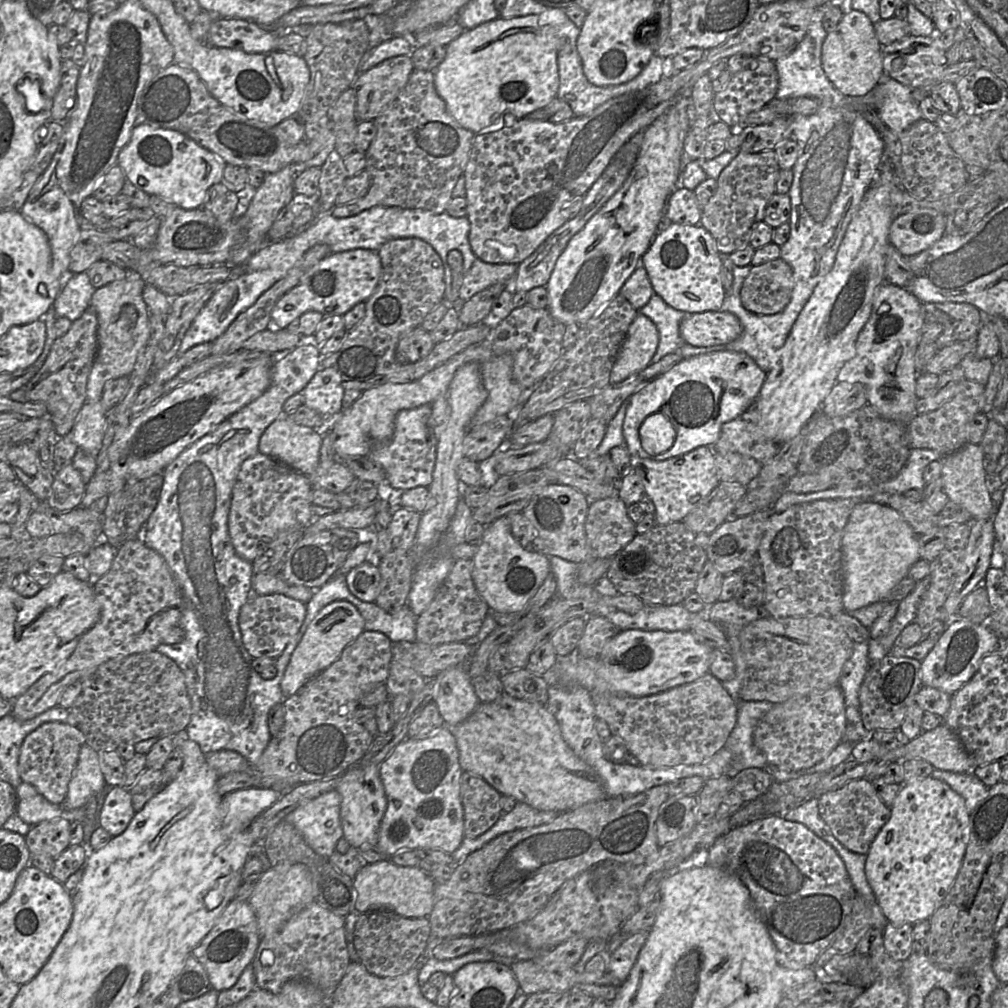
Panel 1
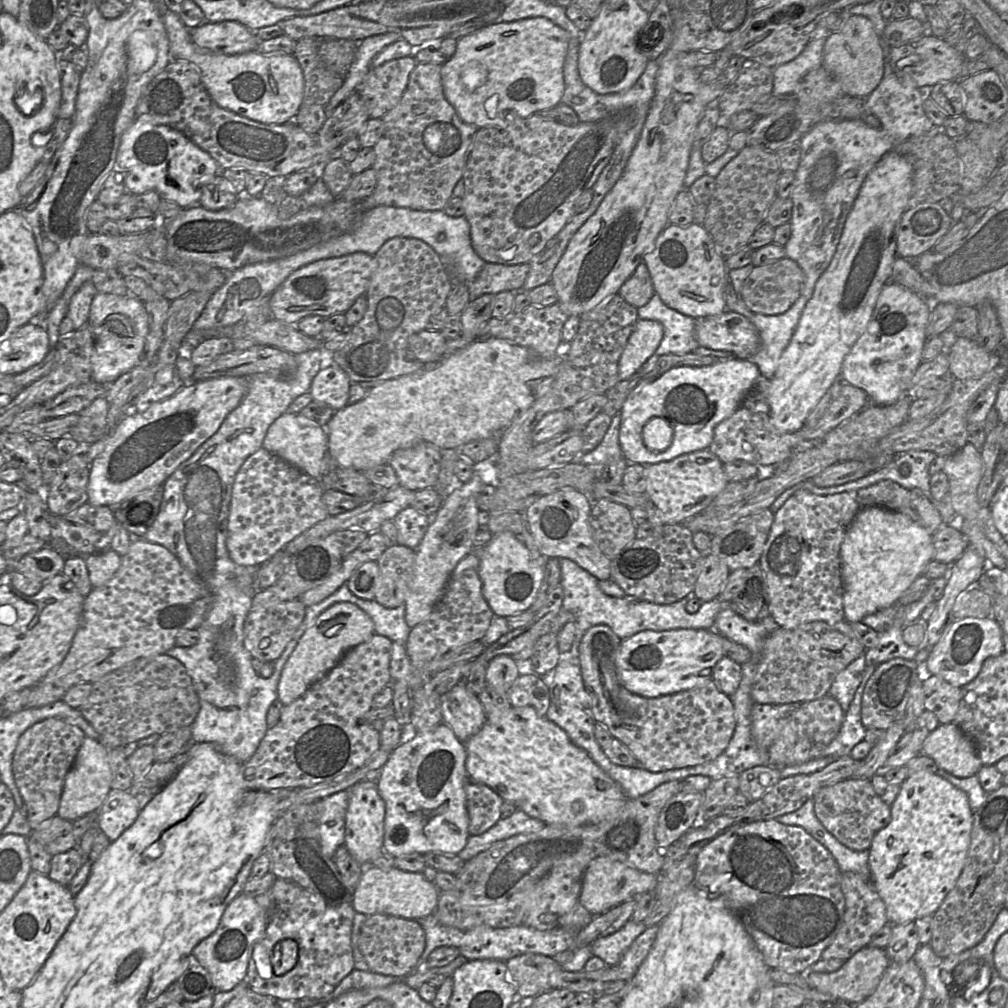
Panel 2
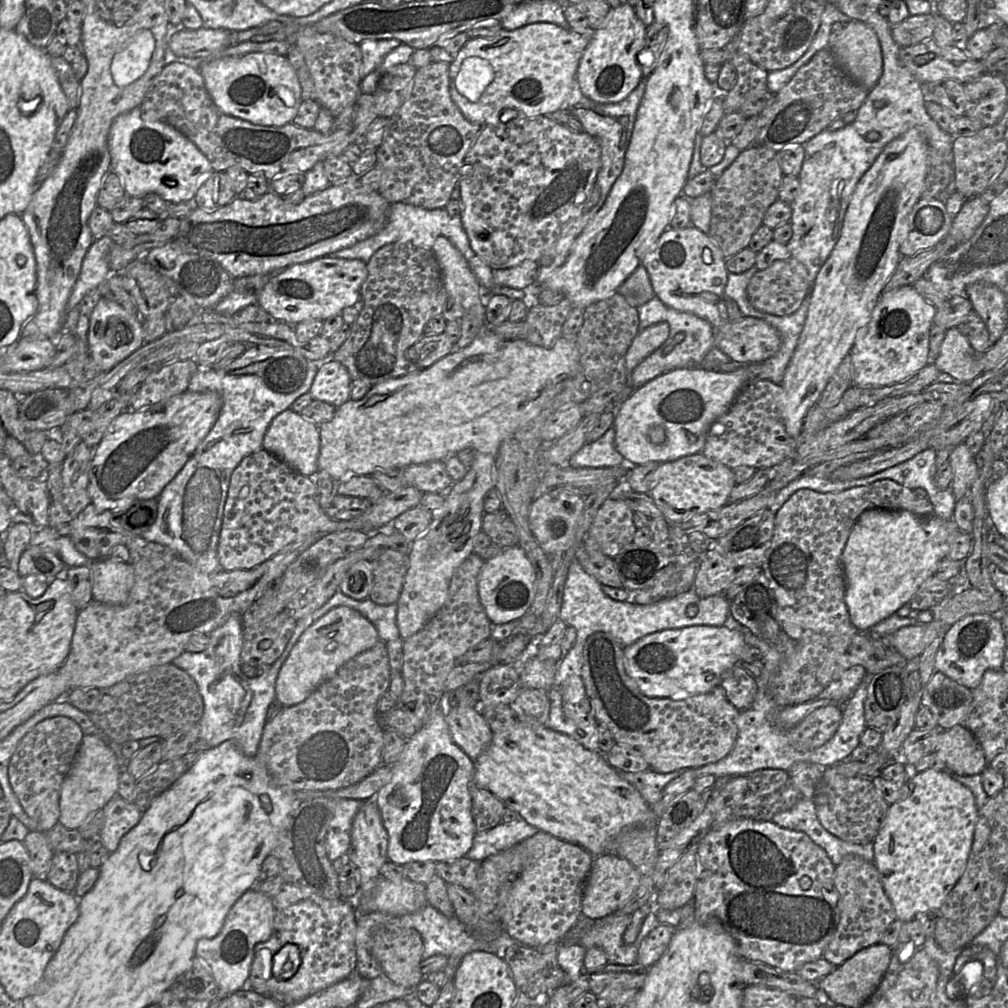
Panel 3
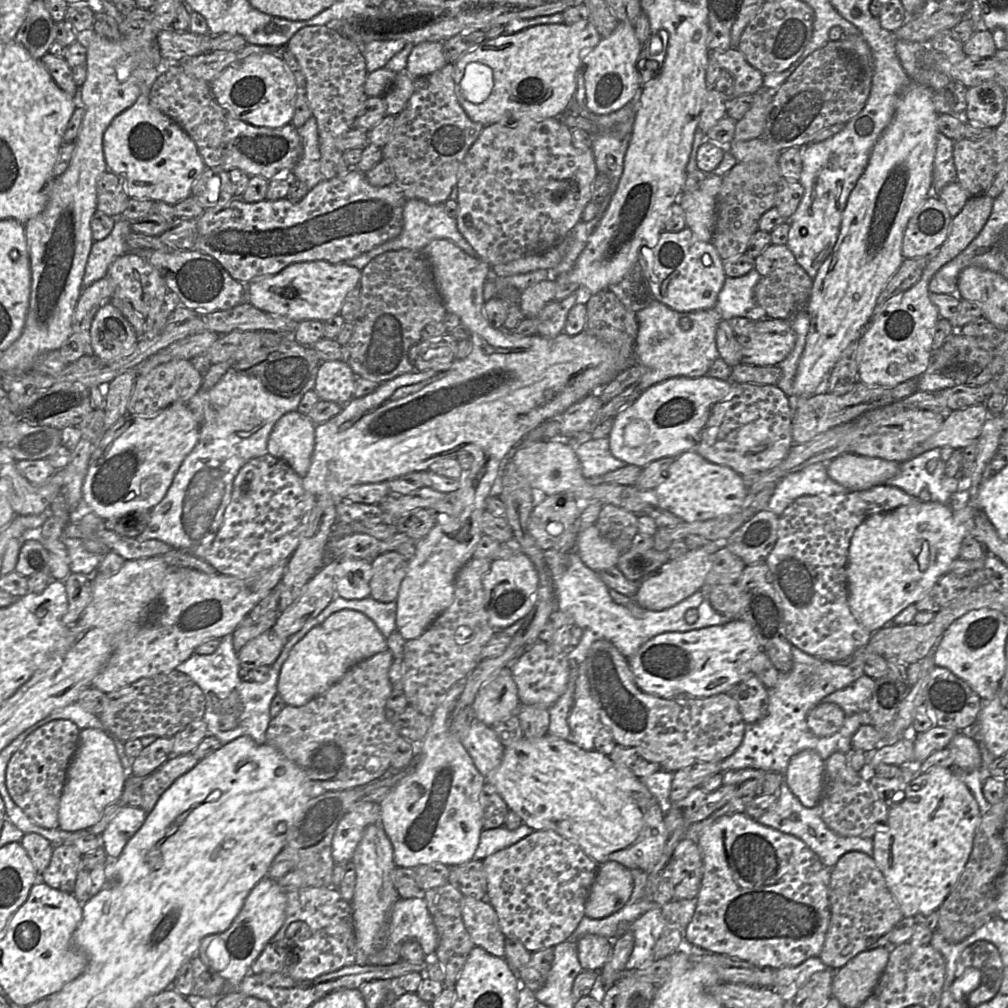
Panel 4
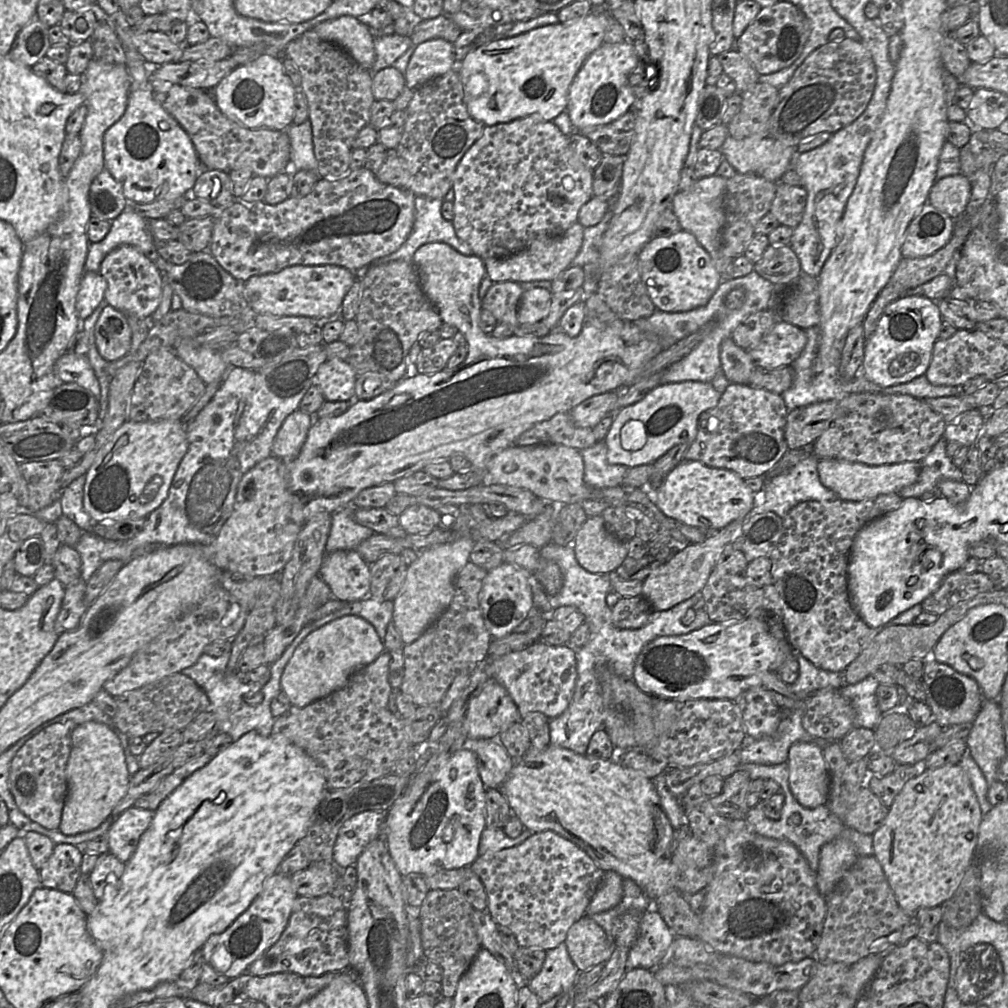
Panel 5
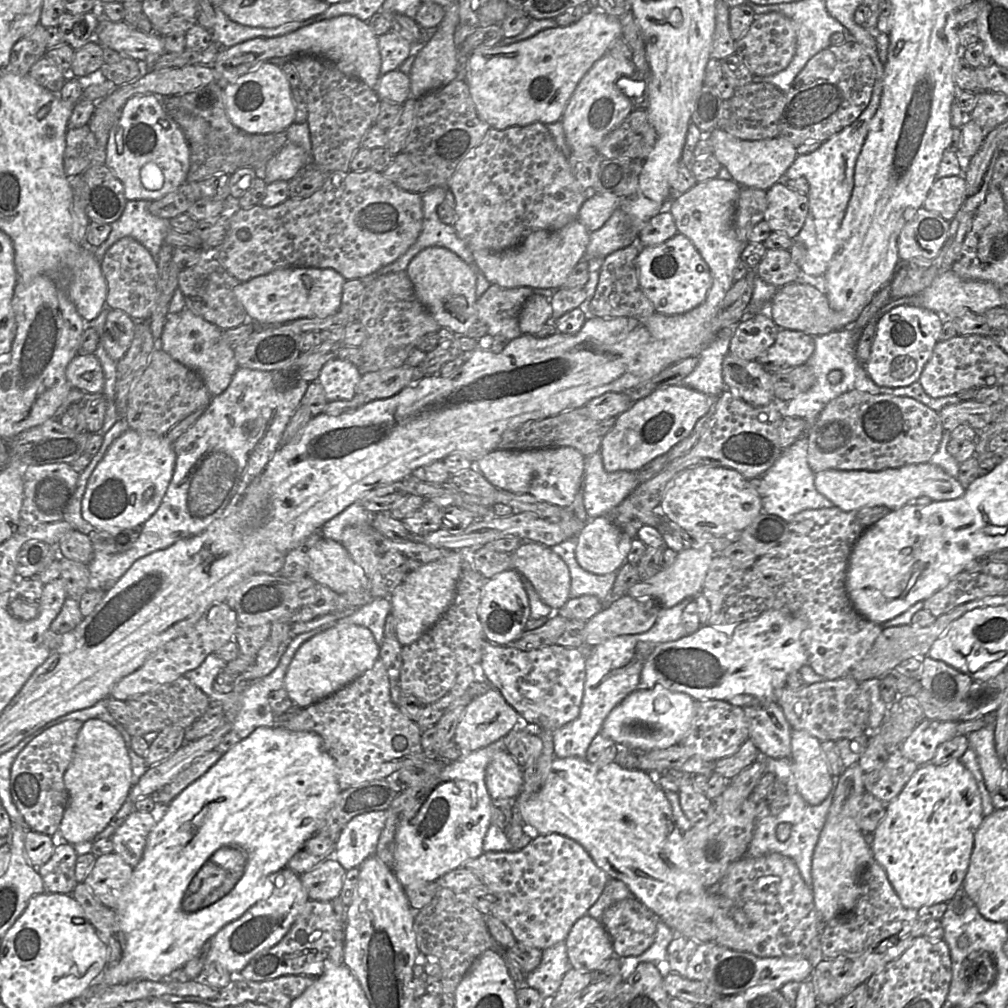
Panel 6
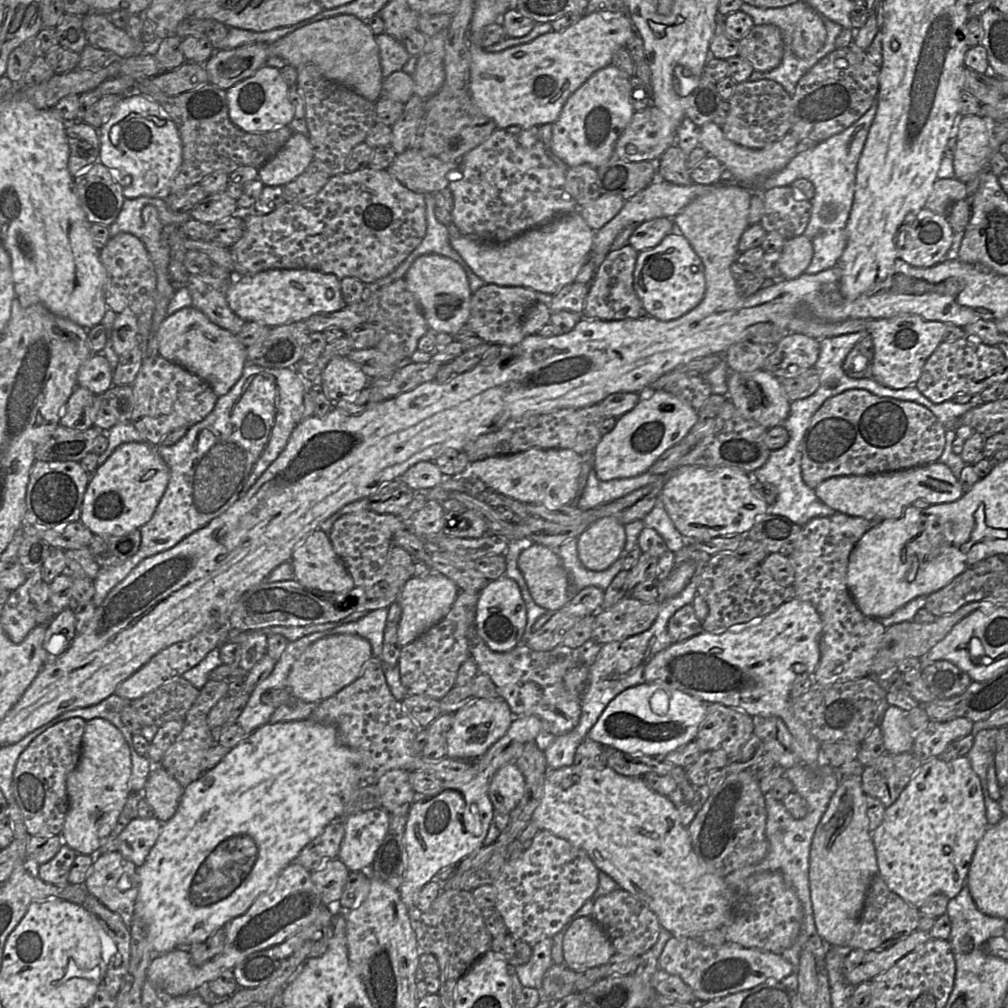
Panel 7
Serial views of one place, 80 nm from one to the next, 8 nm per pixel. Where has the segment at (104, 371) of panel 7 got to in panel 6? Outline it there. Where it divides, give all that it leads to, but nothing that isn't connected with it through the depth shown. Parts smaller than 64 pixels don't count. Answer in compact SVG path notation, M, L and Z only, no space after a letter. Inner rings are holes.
M77 354L66 368L66 378L72 388L87 393L102 393L104 374L101 364L94 354Z

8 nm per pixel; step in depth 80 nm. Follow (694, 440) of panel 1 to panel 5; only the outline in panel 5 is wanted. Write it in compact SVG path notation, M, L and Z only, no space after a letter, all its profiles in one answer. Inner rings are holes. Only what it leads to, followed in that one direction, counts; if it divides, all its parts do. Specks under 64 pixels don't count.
M683 381L659 385L641 401L614 414L613 423L604 439L608 463L628 468L653 464L673 446L692 444L697 435L700 415L715 407L720 398L721 394L711 382Z

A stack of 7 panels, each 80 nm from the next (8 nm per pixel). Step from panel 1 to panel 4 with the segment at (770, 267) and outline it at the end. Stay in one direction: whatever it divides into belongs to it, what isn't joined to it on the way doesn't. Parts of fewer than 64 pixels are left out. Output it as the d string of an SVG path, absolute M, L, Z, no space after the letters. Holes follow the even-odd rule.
M798 264L762 276L753 288L756 302L770 319L790 319L806 309L813 279Z

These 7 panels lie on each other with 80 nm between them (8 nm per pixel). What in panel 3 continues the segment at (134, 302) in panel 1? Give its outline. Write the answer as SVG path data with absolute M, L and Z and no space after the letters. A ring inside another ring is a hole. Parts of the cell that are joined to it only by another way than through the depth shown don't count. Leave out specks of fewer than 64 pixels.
M101 297L90 316L87 342L90 355L101 372L109 371L145 343L143 319L138 313L131 313L118 303Z

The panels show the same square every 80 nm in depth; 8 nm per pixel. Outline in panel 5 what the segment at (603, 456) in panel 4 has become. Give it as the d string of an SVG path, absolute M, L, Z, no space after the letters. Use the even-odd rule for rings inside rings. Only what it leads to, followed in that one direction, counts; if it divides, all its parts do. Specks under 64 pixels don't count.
M597 441L593 446L583 449L580 454L584 462L584 482L592 487L607 488L623 485L628 467L612 465L607 461L607 446Z

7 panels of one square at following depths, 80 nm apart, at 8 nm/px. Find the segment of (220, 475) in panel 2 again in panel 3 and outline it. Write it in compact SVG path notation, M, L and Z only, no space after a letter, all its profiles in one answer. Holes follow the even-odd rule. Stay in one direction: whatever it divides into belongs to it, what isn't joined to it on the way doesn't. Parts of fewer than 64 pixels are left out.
M326 359L308 360L303 383L291 393L271 390L262 378L254 374L233 375L223 370L199 367L190 379L188 390L216 392L221 397L222 407L207 436L162 490L158 497L156 520L142 538L167 547L203 573L224 571L218 560L217 548L232 473L243 458L263 449L264 435L272 420L310 391L324 362ZM231 614L221 626L209 633L208 637L209 643L204 651L184 651L172 661L195 680L202 696L204 711L199 722L200 738L210 747L232 739L246 756L254 757L267 722L269 705L276 698L277 677L296 643L287 643L282 655L271 665L268 673L248 678L241 670L242 614Z

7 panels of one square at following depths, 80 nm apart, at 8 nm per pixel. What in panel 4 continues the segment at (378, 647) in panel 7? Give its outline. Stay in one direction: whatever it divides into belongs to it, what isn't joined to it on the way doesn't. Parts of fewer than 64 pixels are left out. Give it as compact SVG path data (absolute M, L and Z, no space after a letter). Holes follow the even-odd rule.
M336 596L317 617L308 620L297 633L291 636L287 643L296 643L311 626L321 625L333 613L344 609L359 611L369 617L385 638L396 630L397 604L395 601L382 603L371 596L359 600L346 600Z

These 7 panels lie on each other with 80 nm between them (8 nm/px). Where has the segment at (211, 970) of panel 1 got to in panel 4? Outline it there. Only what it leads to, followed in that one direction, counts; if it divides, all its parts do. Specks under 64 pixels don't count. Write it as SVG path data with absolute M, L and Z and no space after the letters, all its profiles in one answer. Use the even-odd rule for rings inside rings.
M264 877L250 891L230 927L202 939L197 956L221 976L228 986L237 986L244 979L267 943L282 927L286 917L287 893L276 880Z

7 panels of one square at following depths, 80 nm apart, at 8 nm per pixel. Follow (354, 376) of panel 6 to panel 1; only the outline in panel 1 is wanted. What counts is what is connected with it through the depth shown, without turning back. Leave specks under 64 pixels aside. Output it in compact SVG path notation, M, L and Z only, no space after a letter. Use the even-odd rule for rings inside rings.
M321 367L308 382L302 393L304 404L327 419L327 425L342 410L345 388L340 374L333 368Z

